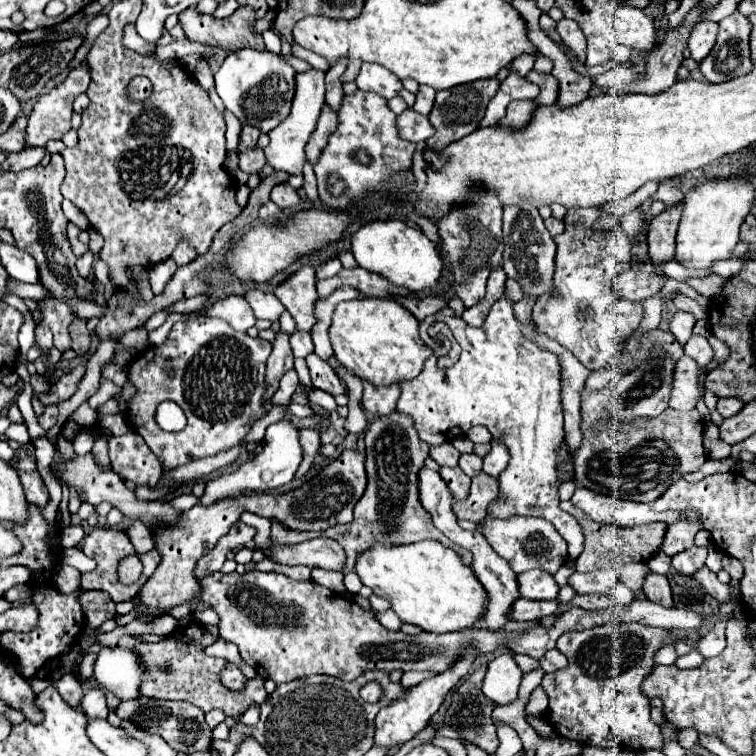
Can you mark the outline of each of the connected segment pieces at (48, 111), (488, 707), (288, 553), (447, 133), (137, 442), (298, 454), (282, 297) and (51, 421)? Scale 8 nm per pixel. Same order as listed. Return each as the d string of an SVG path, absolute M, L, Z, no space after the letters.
M85 61L67 75L67 79L51 89L47 95L41 95L41 99L35 103L33 113L29 115L29 123L25 129L25 149L29 147L45 147L47 141L51 139L61 139L69 129L71 129L71 113L73 113L73 99L87 91L89 87L89 67L85 67Z
M479 667L453 695L453 703L447 709L447 725L461 731L461 741L471 741L493 755L499 747L499 737L491 721L491 711L495 703L485 699L481 685L485 677L485 667Z
M311 539L293 547L275 547L271 541L273 559L283 565L307 565L329 571L341 571L345 565L345 551L333 539Z
M485 79L481 83L467 83L465 87L453 87L449 91L439 91L437 99L435 99L435 105L433 105L433 111L429 115L431 125L435 127L435 135L425 141L427 147L439 151L439 149L447 147L449 143L459 141L461 137L465 137L465 135L473 133L475 129L479 129L479 123L485 115L487 103L493 99L497 89L499 89L497 79Z
M129 433L123 437L109 437L109 457L112 469L124 481L133 481L135 485L149 485L161 479L161 463L145 447L145 441L137 433Z
M283 419L279 423L269 425L261 445L263 445L263 451L253 461L241 465L237 471L225 473L225 475L209 481L205 487L205 493L201 497L201 505L209 505L209 503L213 503L217 499L225 499L229 495L243 495L245 491L257 491L257 493L271 491L271 489L277 489L277 487L289 483L295 477L295 473L303 461L303 447L299 443L299 429L293 425L291 419Z
M313 267L299 269L285 283L277 285L273 293L293 315L293 319L297 321L297 329L311 333L313 325L317 323L315 303L319 299L315 291L315 269Z
M57 405L45 407L43 415L39 415L37 421L39 421L39 425L41 425L43 429L51 429L51 427L57 423Z

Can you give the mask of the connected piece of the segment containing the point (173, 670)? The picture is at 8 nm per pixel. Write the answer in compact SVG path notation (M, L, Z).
M193 621L189 627L179 627L175 631L179 635L177 639L165 639L163 643L141 643L131 635L125 635L119 639L119 645L123 649L137 651L139 665L143 669L141 677L141 695L155 697L155 699L173 699L173 701L187 701L195 707L199 707L203 713L209 713L211 709L221 709L229 717L239 717L245 713L251 705L261 705L267 699L267 691L263 687L263 679L251 679L241 693L233 693L227 687L221 687L219 673L221 667L225 667L223 659L207 657L205 647L215 643L215 637L197 621Z

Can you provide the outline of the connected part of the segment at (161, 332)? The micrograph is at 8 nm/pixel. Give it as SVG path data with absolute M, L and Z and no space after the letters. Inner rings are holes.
M169 315L162 326L149 333L149 341L151 345L162 345L165 342L165 339L167 339L167 335L169 334L172 325L178 321L186 321L189 317L195 317L195 315Z

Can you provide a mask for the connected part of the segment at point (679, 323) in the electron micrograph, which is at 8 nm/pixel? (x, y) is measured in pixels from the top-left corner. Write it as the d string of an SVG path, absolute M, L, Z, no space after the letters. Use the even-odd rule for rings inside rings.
M677 311L669 323L671 333L675 335L677 341L681 341L681 345L685 345L685 341L691 337L691 329L695 325L695 317L687 311Z

